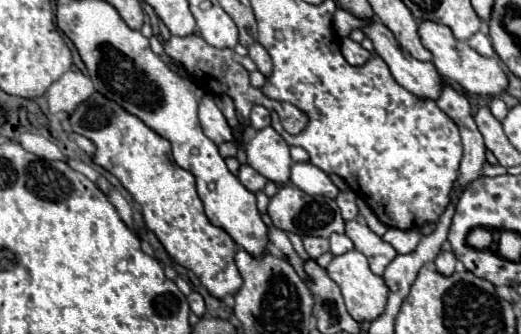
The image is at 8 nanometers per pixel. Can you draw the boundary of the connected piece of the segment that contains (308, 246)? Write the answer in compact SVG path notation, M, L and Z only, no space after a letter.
M303 237L303 245L305 245L305 251L309 253L309 257L317 259L321 253L329 251L329 239L323 239L323 237Z

